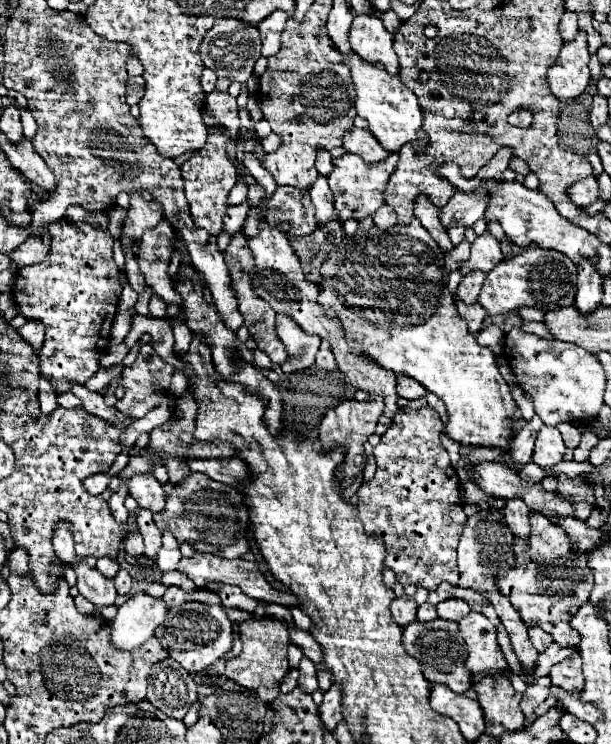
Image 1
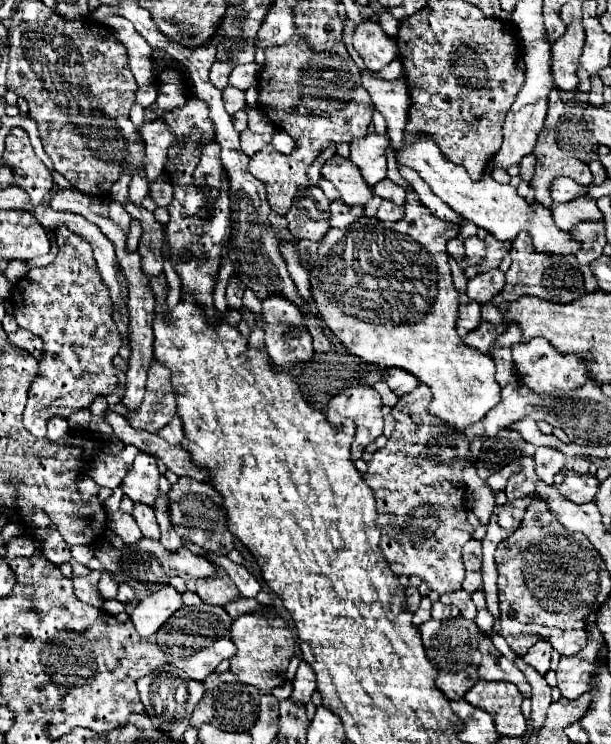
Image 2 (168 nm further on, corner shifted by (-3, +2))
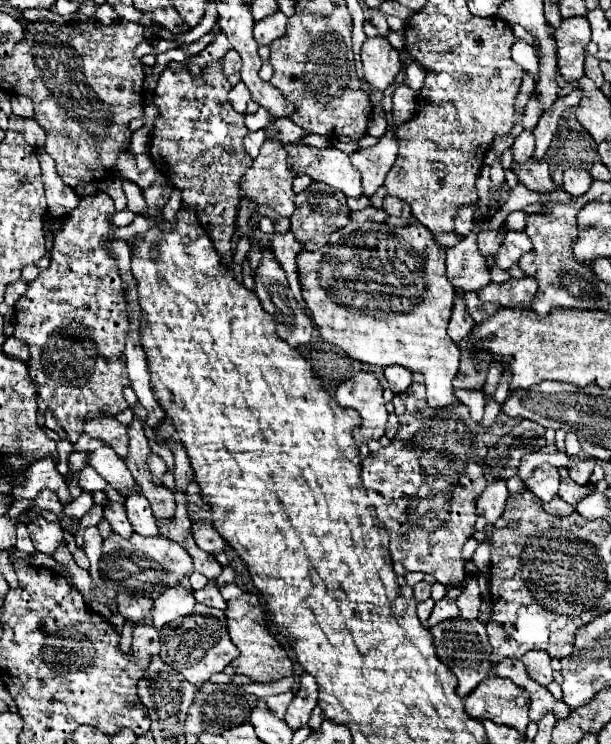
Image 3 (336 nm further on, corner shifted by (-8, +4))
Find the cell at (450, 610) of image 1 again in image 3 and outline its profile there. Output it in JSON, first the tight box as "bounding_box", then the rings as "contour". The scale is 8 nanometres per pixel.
{"bounding_box":[426,596,460,628],"contour":[[[444,596],[442,600],[438,600],[438,602],[436,602],[436,606],[434,606],[434,610],[432,610],[432,614],[430,614],[430,618],[428,618],[426,626],[430,628],[430,626],[434,626],[434,624],[440,624],[442,620],[456,618],[458,614],[460,614],[460,610],[458,610],[458,606],[456,606],[456,600],[454,600],[454,598]]]}

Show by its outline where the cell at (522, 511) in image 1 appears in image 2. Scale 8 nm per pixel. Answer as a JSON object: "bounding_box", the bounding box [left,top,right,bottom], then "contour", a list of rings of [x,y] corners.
{"bounding_box":[505,456,537,502],"contour":[[[523,456],[521,458],[521,470],[509,478],[507,488],[505,488],[509,502],[513,502],[517,498],[527,498],[531,492],[535,492],[535,482],[537,482],[535,462],[533,462],[533,458]]]}

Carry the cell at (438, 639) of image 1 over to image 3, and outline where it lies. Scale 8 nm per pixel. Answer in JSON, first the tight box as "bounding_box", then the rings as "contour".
{"bounding_box":[430,628,490,698],"contour":[[[430,628],[438,658],[456,674],[460,698],[468,696],[490,674],[490,644],[478,634]]]}

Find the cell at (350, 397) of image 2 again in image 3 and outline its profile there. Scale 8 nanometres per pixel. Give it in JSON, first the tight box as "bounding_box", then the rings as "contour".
{"bounding_box":[336,372,388,440],"contour":[[[358,372],[344,380],[336,390],[336,402],[344,408],[352,408],[360,414],[362,422],[354,428],[354,436],[360,440],[380,440],[388,420],[386,402],[382,398],[382,384],[374,374]]]}

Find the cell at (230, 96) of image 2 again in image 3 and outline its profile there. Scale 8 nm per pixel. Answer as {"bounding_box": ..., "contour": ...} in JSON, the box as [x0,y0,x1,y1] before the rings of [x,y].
{"bounding_box":[228,84,250,112],"contour":[[[236,84],[232,90],[230,90],[230,94],[228,94],[228,102],[232,104],[232,108],[236,110],[236,112],[246,112],[246,104],[250,102],[250,90],[246,88],[246,84]]]}

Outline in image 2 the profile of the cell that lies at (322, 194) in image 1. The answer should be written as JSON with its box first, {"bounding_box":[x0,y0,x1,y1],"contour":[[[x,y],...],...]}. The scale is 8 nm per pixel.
{"bounding_box":[329,200,363,228],"contour":[[[333,200],[331,206],[329,206],[329,212],[331,212],[331,220],[329,220],[331,228],[347,228],[351,222],[355,222],[359,216],[363,216],[363,208],[361,206],[349,208],[341,200]]]}

